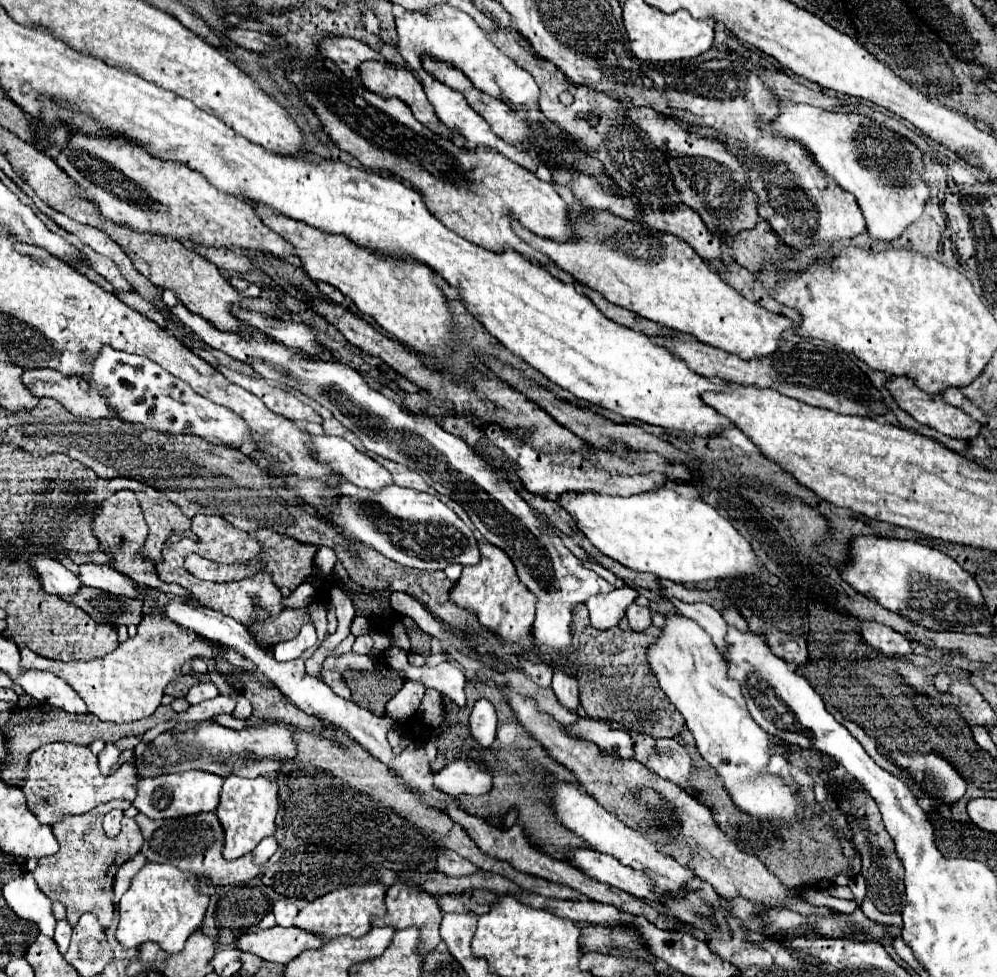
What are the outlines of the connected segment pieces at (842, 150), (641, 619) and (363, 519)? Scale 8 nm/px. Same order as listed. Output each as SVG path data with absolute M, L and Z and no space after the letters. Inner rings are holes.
M781 101L781 115L775 119L775 123L763 123L763 129L773 131L777 135L789 137L799 141L805 149L809 149L809 153L813 155L813 159L817 161L817 165L823 169L823 173L831 175L843 191L849 191L867 221L867 229L869 235L877 241L893 241L897 239L913 221L917 221L923 213L923 207L929 199L929 187L923 183L921 179L921 151L907 139L903 139L901 135L877 125L875 121L871 121L865 115L843 115L843 113L831 113L813 105L805 105L805 103L791 103L791 101Z
M637 603L629 605L629 609L625 611L625 617L629 619L629 625L635 631L643 631L645 627L651 625L651 611L649 611L649 607L643 607L643 605L637 605Z
M341 481L339 483L339 491L343 493L343 497L337 503L337 511L331 515L331 521L353 541L361 541L365 545L369 545L371 549L383 553L385 557L407 565L407 567L415 567L415 569L445 569L451 563L459 563L459 565L475 565L481 559L481 553L477 549L477 539L473 535L473 531L453 513L453 509L449 509L445 503L441 503L435 495L429 493L421 493L415 489L407 489L407 487L399 487L399 485L391 485L381 489L379 493L369 491L369 489L361 489L349 481Z

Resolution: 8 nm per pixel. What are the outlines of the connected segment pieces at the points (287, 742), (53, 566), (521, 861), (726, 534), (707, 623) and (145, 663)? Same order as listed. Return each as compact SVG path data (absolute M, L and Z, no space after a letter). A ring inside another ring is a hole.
M263 721L259 725L247 727L243 731L221 727L219 723L199 723L191 725L183 733L175 733L175 737L163 733L151 743L139 743L135 747L135 767L139 777L157 777L167 773L181 773L189 769L209 771L219 777L239 775L239 777L269 777L269 781L277 781L283 759L293 759L295 749L295 727L277 723L277 721Z
M33 555L29 559L29 565L37 573L45 593L51 593L51 595L73 595L81 587L81 583L77 581L77 575L71 573L69 569L65 569L55 559Z
M475 819L475 833L473 833L473 839L477 843L477 847L481 847L485 853L491 853L493 857L501 859L501 861L507 861L511 863L517 871L523 871L523 873L529 873L529 875L535 875L535 877L541 877L541 879L547 879L547 881L553 881L553 883L559 883L559 885L567 885L583 895L587 895L591 901L597 901L597 903L607 903L607 905L613 905L617 909L621 909L623 913L629 913L629 915L635 915L635 917L645 917L649 923L657 925L659 929L677 929L677 931L683 931L683 925L675 919L675 917L669 917L665 913L661 913L657 907L653 907L651 903L643 901L643 899L637 899L629 893L623 893L611 885L605 885L605 883L599 883L591 877L587 877L581 869L573 867L571 863L567 861L559 861L559 859L553 859L545 853L539 853L535 851L527 841L525 841L525 835L521 831L521 825L513 825L509 831L501 831L501 829L495 829L491 825L487 825L483 819Z
M657 489L647 491L631 497L619 497L619 495L599 495L599 493L565 493L559 495L559 505L565 509L571 517L575 515L577 529L587 535L587 539L607 557L619 561L625 567L631 567L635 571L647 571L657 575L659 579L669 579L681 585L687 583L701 583L701 581L721 581L721 579L733 579L733 577L751 577L759 571L755 553L745 541L739 531L723 519L711 505L705 501L685 499L679 493L671 489Z
M667 597L667 601L671 601L675 605L677 611L681 611L681 615L697 621L713 639L713 643L717 645L717 649L725 649L725 633L727 633L727 623L721 617L721 613L711 607L709 603L683 603L677 601L675 597Z
M151 609L143 621L137 627L137 635L133 639L127 639L121 643L113 653L109 653L103 659L95 661L53 661L39 657L31 649L21 649L21 663L23 669L39 669L39 671L51 671L63 681L67 681L73 691L77 691L83 701L89 707L89 713L97 715L101 721L107 723L131 723L149 717L161 703L163 689L179 679L181 665L187 659L193 657L207 657L215 659L217 653L225 657L225 661L233 663L233 667L253 671L253 663L245 661L239 653L233 653L233 649L221 649L221 645L213 645L213 641L205 641L203 637L197 637L197 633L189 633L189 629L169 621L161 613L161 609Z

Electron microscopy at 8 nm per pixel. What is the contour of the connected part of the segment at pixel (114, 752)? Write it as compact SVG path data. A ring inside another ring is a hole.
M107 743L104 749L98 754L99 769L103 775L107 775L111 771L111 767L117 763L119 759L119 749L113 743Z

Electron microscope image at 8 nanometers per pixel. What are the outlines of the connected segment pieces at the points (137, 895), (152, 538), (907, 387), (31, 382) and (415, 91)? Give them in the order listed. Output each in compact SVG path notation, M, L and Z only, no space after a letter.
M147 863L133 879L129 891L119 903L117 941L129 949L139 947L145 941L157 943L165 953L179 953L187 937L199 929L207 911L209 899L197 891L197 879L193 873L183 873L173 865Z
M159 495L157 505L149 503L149 519L147 521L149 521L149 535L147 535L147 541L143 547L143 555L155 563L161 561L163 543L171 535L191 529L191 521L181 513L181 509L177 505L171 505L161 495Z
M891 377L885 387L889 389L889 393L893 395L893 399L897 401L897 405L899 405L903 411L907 411L915 421L937 429L939 433L945 433L945 435L955 437L955 439L971 439L971 437L975 437L975 435L979 433L979 429L981 429L981 425L979 425L977 421L973 421L967 413L963 413L961 409L957 409L957 407L953 407L953 405L943 403L939 395L933 397L933 395L929 395L929 393L917 389L917 387L913 385L913 381L907 379L907 377Z
M27 369L23 373L23 383L35 397L53 397L77 417L115 417L109 401L83 377L65 377L55 369Z
M365 61L365 65L361 65L361 81L369 91L381 97L399 97L411 107L415 119L419 119L427 129L435 131L437 135L449 139L449 129L441 125L441 121L435 117L421 83L409 69L395 63L381 65L381 61Z

